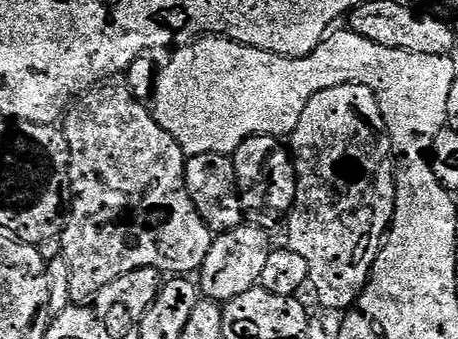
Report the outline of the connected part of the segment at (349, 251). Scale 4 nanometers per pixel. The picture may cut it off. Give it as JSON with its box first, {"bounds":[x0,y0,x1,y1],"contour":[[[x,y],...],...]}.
{"bounds":[284,83,394,310],"contour":[[[351,83],[312,95],[300,115],[300,123],[296,123],[288,138],[288,148],[296,171],[296,199],[284,225],[290,232],[288,247],[308,263],[308,285],[311,290],[314,288],[319,303],[326,309],[349,310],[370,280],[376,255],[394,218],[394,158],[374,93]]]}

